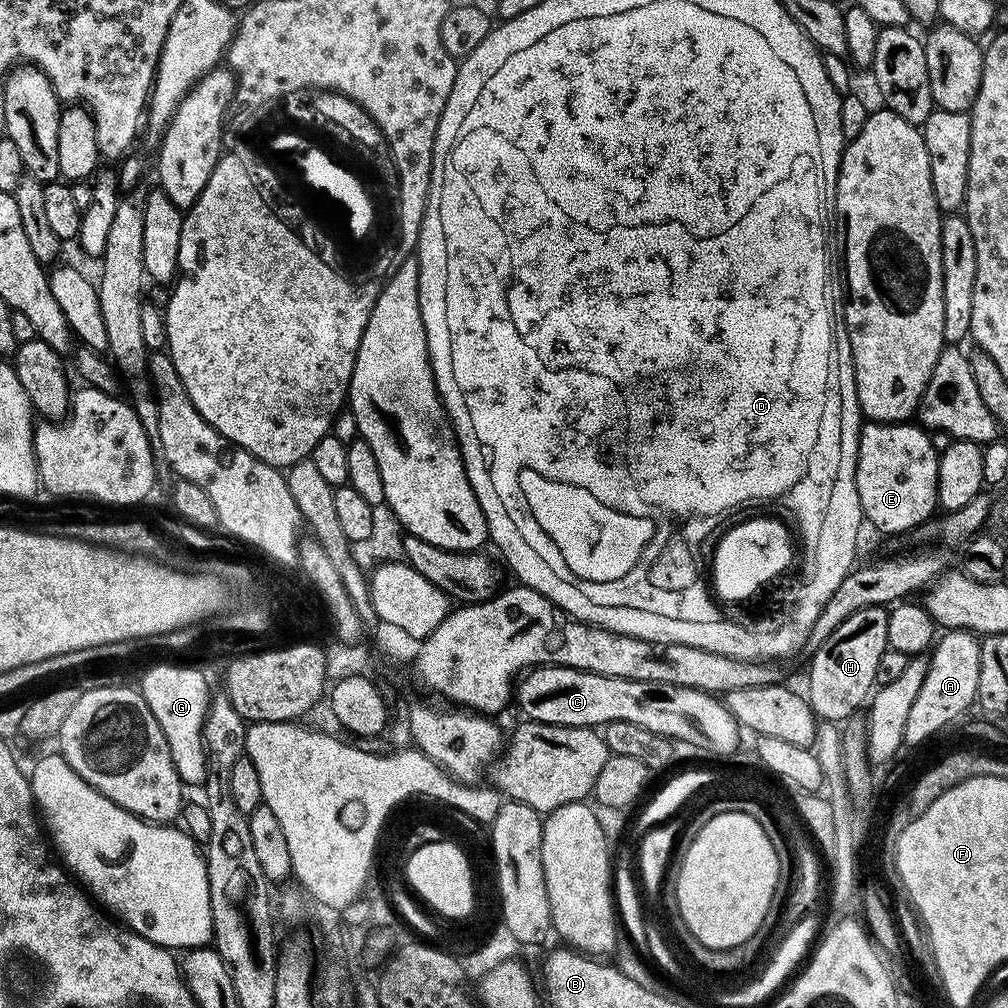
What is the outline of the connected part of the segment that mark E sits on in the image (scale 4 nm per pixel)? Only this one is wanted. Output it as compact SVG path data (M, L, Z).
M865 423L860 429L860 445L856 455L856 485L858 502L864 511L864 519L880 532L911 533L919 524L933 519L937 511L936 487L938 486L938 451L931 445L930 435L919 423L902 424Z

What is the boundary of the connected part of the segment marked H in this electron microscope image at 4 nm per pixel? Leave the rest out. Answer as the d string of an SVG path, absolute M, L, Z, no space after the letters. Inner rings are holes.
M871 604L862 610L854 610L821 644L815 645L816 653L808 664L808 705L824 722L847 722L856 712L869 703L877 687L874 674L882 654L889 648L886 638L888 608Z

